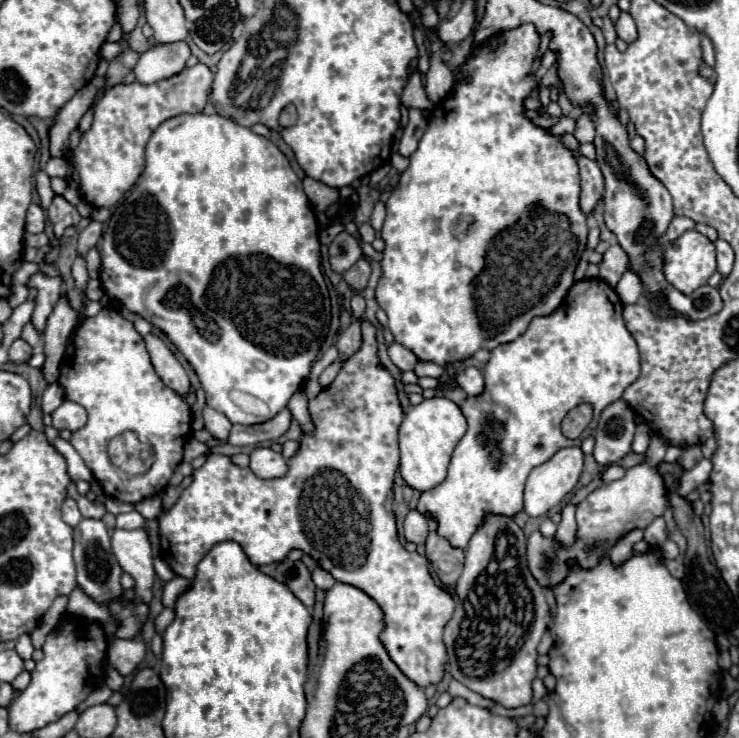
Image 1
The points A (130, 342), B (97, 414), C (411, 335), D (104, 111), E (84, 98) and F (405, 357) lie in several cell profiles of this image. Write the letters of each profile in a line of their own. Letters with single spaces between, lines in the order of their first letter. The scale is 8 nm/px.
A B
C
D
E
F

